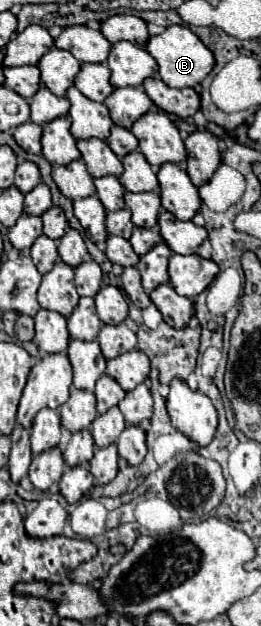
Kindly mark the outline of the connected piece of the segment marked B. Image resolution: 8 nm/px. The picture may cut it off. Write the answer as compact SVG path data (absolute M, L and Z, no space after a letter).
M170 25L162 35L150 37L146 49L156 59L158 73L168 87L196 87L216 65L214 53L186 25Z

